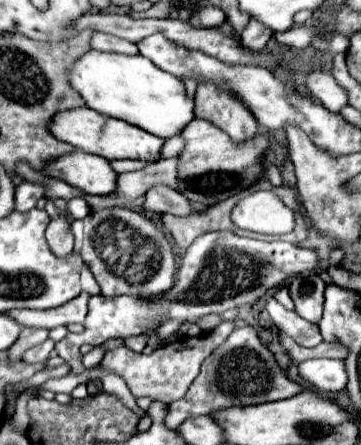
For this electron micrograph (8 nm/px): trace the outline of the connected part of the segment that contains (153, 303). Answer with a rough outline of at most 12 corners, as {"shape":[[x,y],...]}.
{"shape":[[233,231],[197,237],[157,297],[93,297],[83,343],[253,305],[321,269],[313,249]]}

